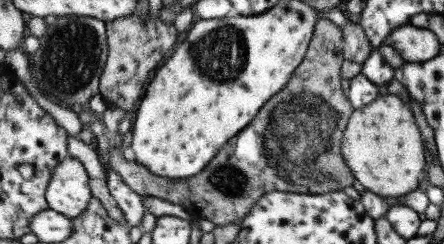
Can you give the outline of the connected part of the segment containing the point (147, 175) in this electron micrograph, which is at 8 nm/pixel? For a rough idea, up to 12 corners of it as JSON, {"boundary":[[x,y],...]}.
{"boundary":[[320,19],[305,60],[201,174],[109,168],[140,195],[243,223],[271,191],[330,193],[355,112],[343,29]]}

